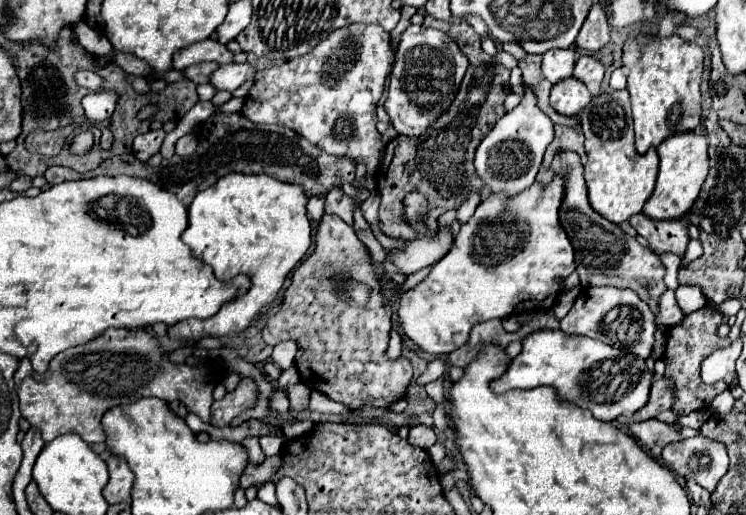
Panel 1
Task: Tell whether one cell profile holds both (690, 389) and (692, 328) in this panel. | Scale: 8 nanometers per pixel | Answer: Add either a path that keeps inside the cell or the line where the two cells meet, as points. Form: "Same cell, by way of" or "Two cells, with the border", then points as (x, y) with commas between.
Same cell, by way of (695, 360)

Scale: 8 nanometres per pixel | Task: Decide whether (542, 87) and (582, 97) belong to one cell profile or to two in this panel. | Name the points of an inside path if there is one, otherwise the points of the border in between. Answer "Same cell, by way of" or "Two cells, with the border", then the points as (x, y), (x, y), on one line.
Two cells, with the border (553, 84), (553, 88), (550, 92), (551, 107), (553, 107), (553, 109), (555, 109), (557, 113), (560, 113), (565, 117), (579, 117)

